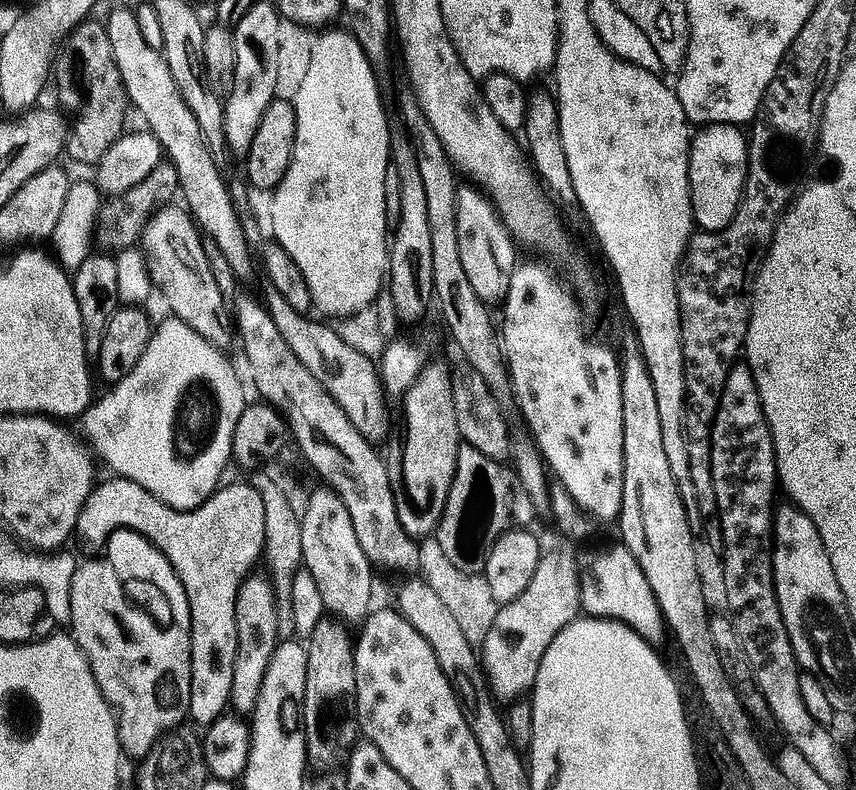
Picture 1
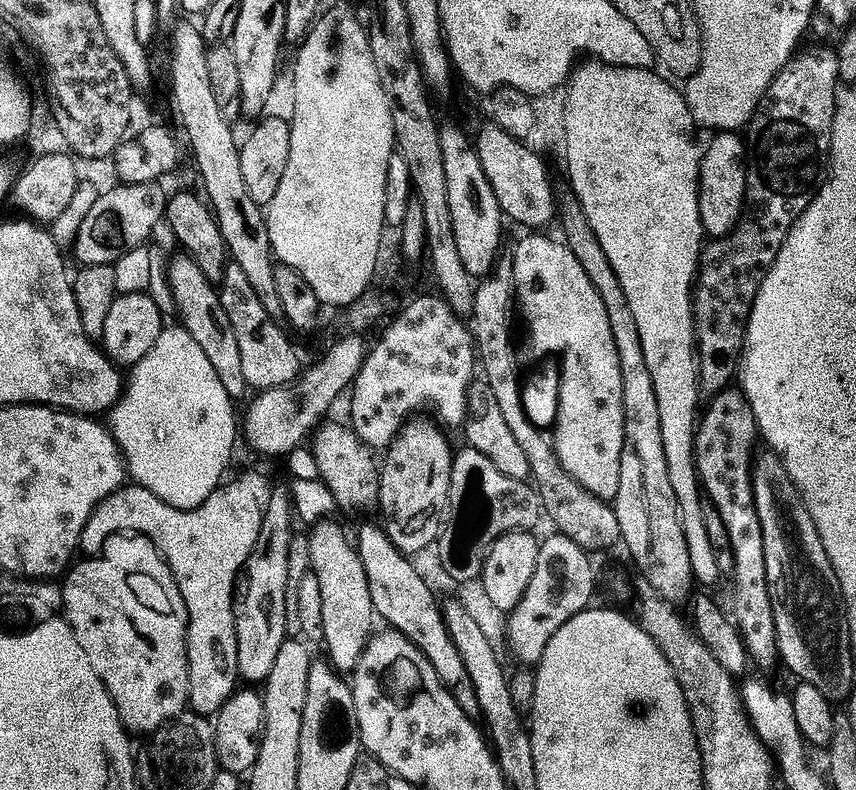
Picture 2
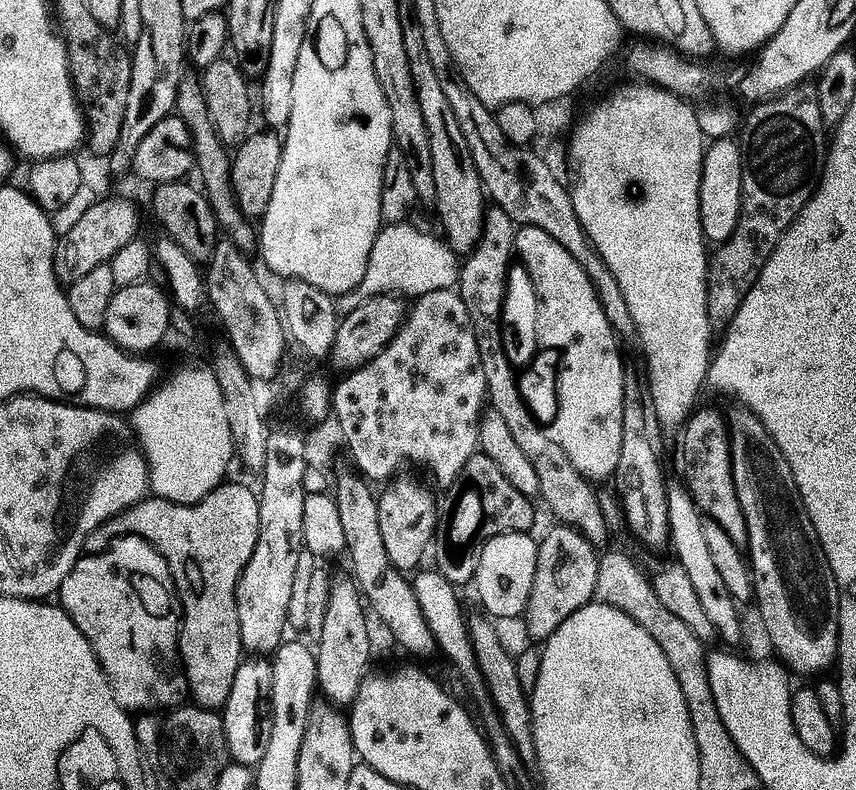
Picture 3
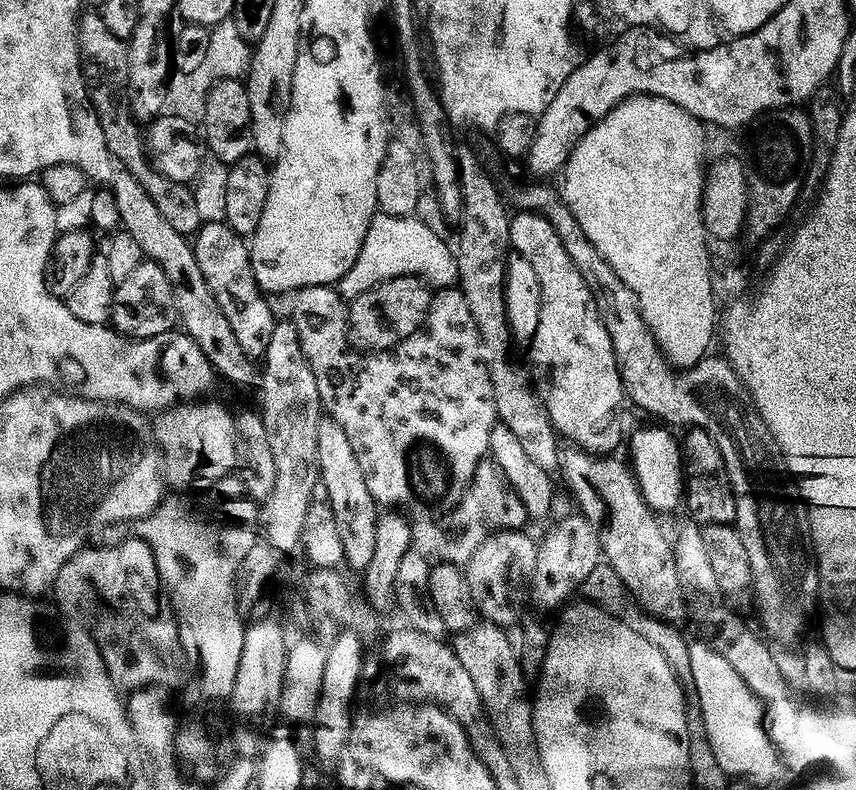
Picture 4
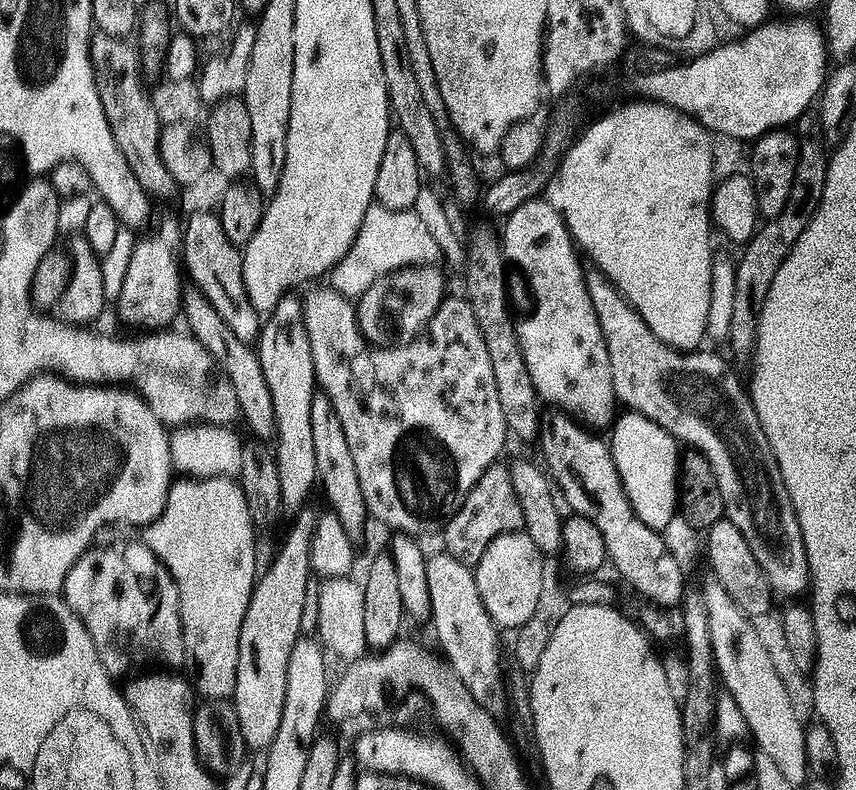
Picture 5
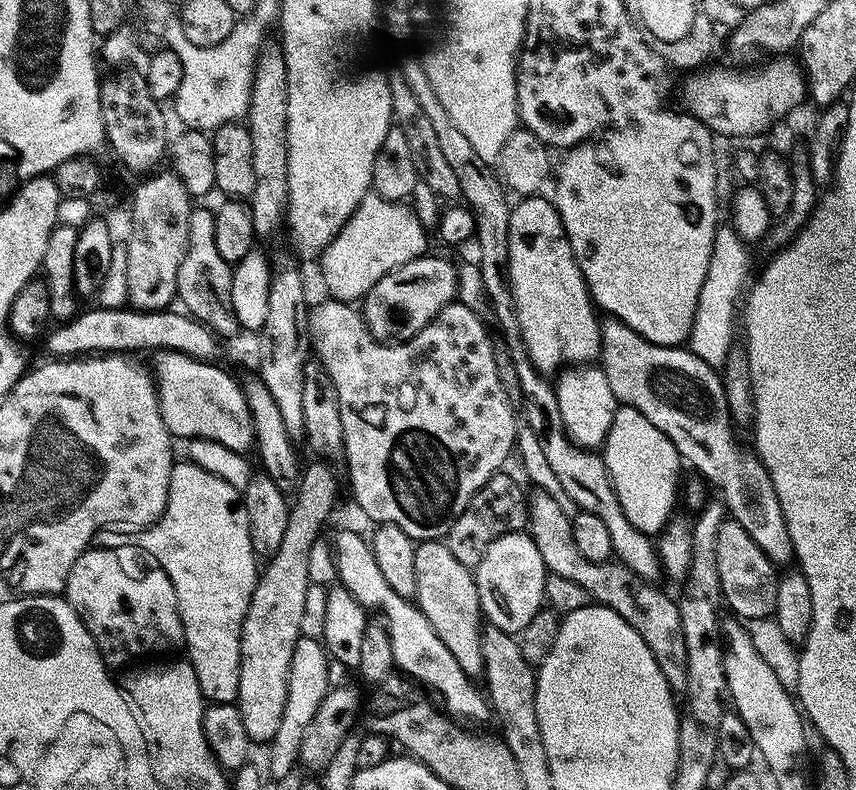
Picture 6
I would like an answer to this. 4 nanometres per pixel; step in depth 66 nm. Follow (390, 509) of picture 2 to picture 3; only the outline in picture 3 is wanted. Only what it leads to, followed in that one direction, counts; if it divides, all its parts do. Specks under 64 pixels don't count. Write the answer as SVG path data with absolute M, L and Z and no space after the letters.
M406 478L395 479L377 499L379 530L386 552L399 568L418 565L427 548L431 547L439 525L440 510L433 494L422 484Z

